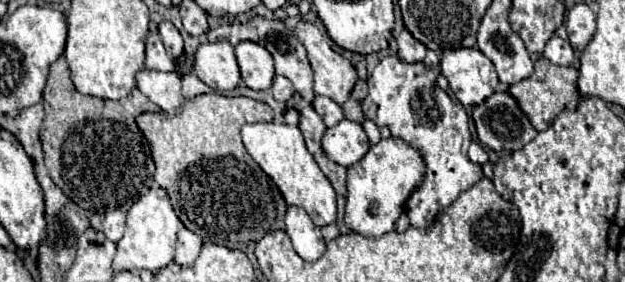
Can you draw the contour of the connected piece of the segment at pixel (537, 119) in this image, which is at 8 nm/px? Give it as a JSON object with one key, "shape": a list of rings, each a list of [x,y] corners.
{"shape":[[[545,57],[535,61],[535,71],[531,77],[511,85],[507,91],[537,131],[545,131],[563,109],[573,109],[583,99],[577,93],[577,69],[553,65],[551,61],[545,61]]]}

